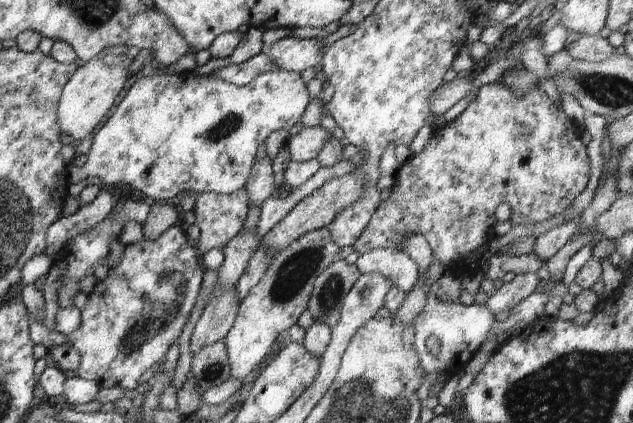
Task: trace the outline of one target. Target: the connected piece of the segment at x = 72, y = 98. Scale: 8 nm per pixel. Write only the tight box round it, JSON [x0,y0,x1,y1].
[57,54,132,143]

